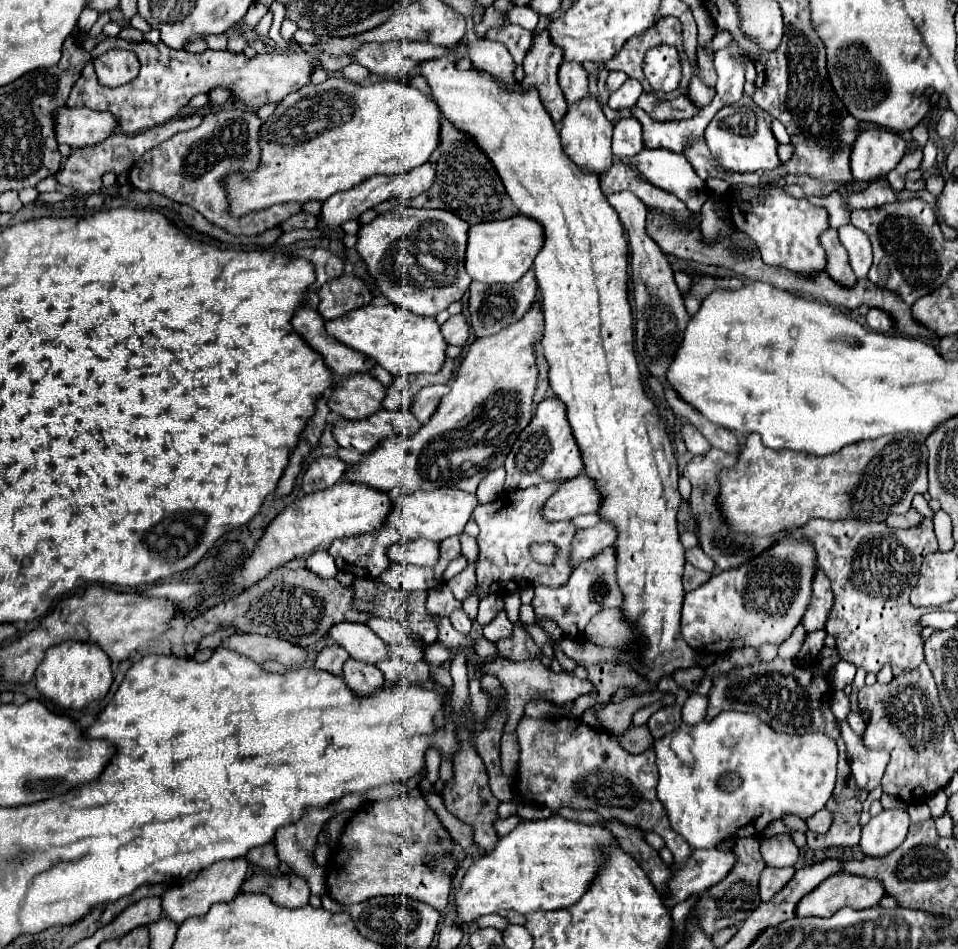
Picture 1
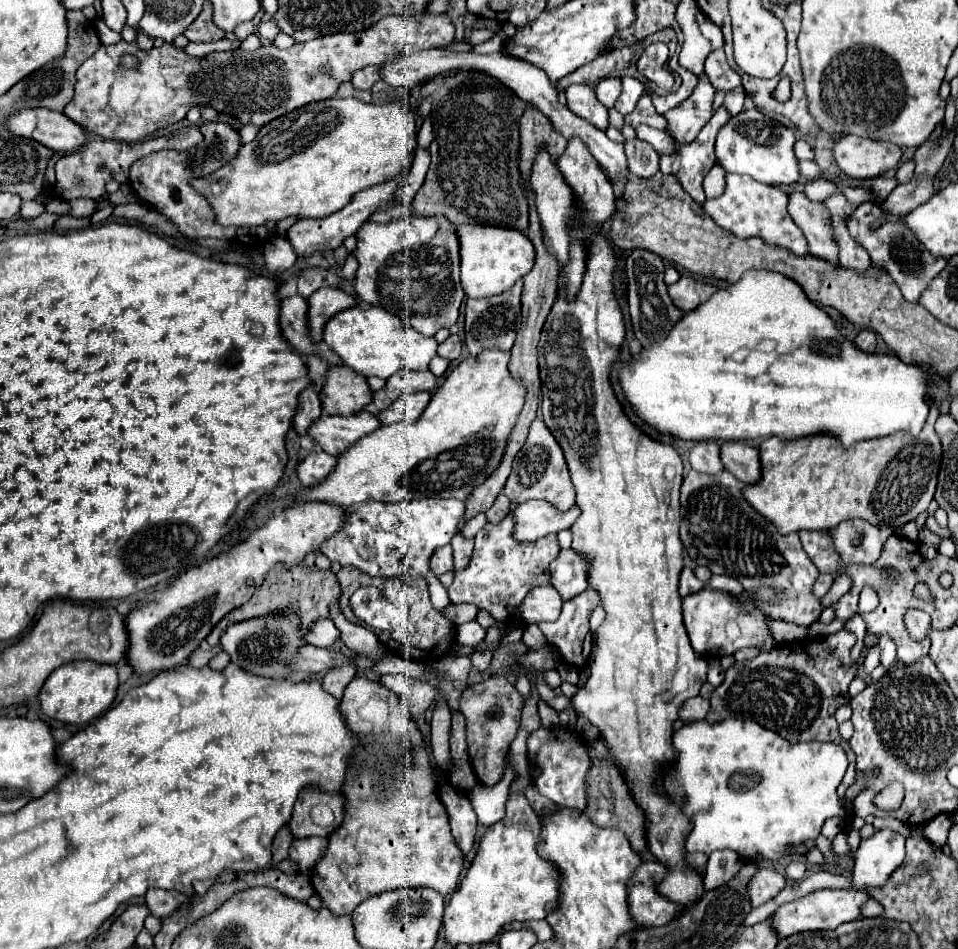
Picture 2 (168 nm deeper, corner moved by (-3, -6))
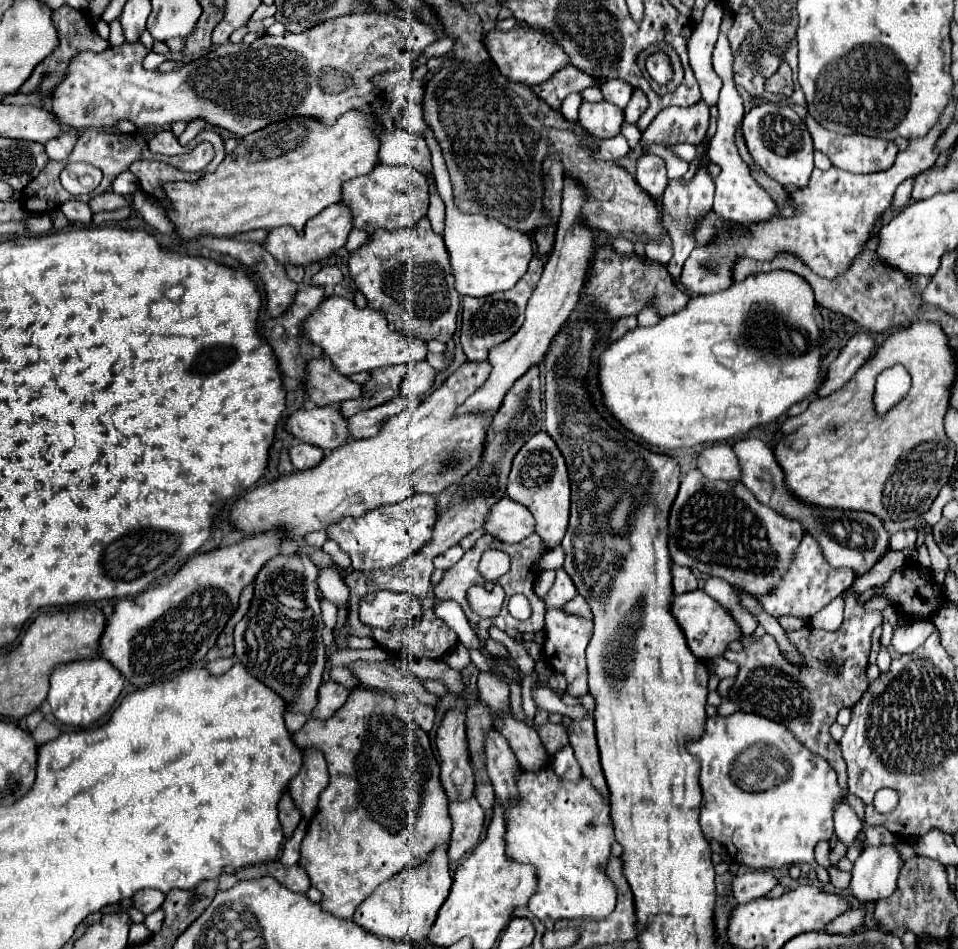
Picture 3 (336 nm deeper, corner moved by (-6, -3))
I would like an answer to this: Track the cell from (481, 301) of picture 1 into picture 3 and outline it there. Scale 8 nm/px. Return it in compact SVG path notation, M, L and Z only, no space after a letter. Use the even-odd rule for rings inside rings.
M533 256L529 270L525 272L525 276L507 292L495 292L491 296L483 296L483 298L463 298L463 324L461 324L461 346L463 352L467 356L467 360L471 362L483 362L487 360L487 352L493 346L499 346L501 342L505 342L507 338L511 338L523 324L525 320L525 306L527 300L531 296L531 292L535 290L539 278L543 272L543 260Z

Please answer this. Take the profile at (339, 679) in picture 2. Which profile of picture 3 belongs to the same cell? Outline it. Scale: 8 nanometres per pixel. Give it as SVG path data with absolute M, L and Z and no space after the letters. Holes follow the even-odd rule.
M325 682L319 688L319 702L317 702L315 710L313 710L313 718L329 720L345 704L347 696L349 696L349 690L343 688L341 684Z

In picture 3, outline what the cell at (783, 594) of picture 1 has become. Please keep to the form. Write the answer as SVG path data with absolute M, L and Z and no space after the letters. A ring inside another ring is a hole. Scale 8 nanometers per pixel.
M693 590L693 592L679 594L679 596L677 594L671 596L671 614L687 638L689 650L699 660L721 656L733 640L741 640L741 628L733 620L733 616L703 590Z

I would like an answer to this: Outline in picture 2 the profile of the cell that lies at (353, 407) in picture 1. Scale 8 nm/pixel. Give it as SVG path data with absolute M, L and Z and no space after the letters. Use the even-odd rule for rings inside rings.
M340 365L330 367L320 399L326 415L356 415L372 401L372 391L364 375Z

